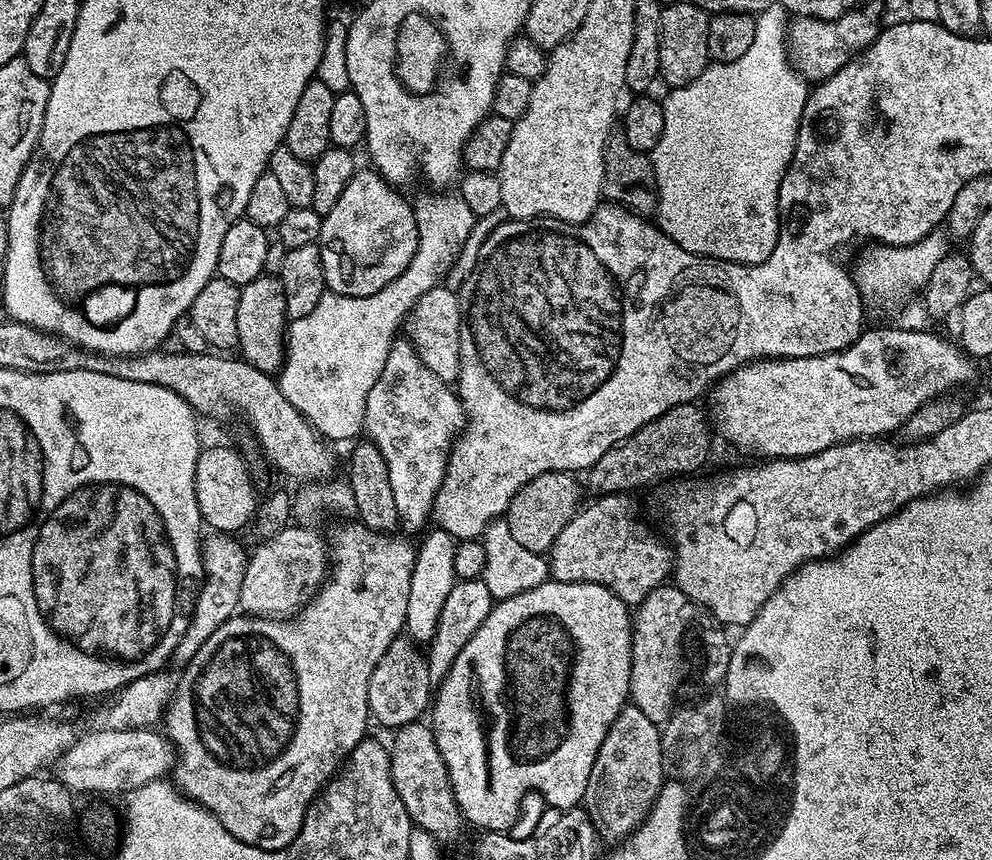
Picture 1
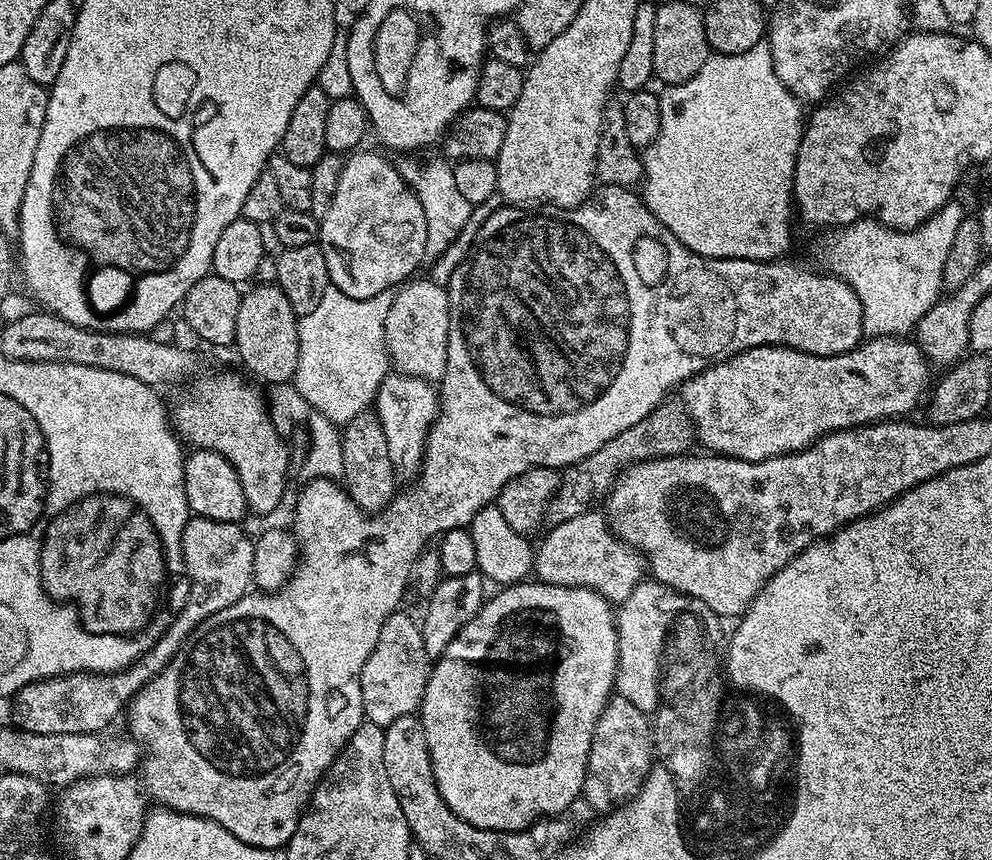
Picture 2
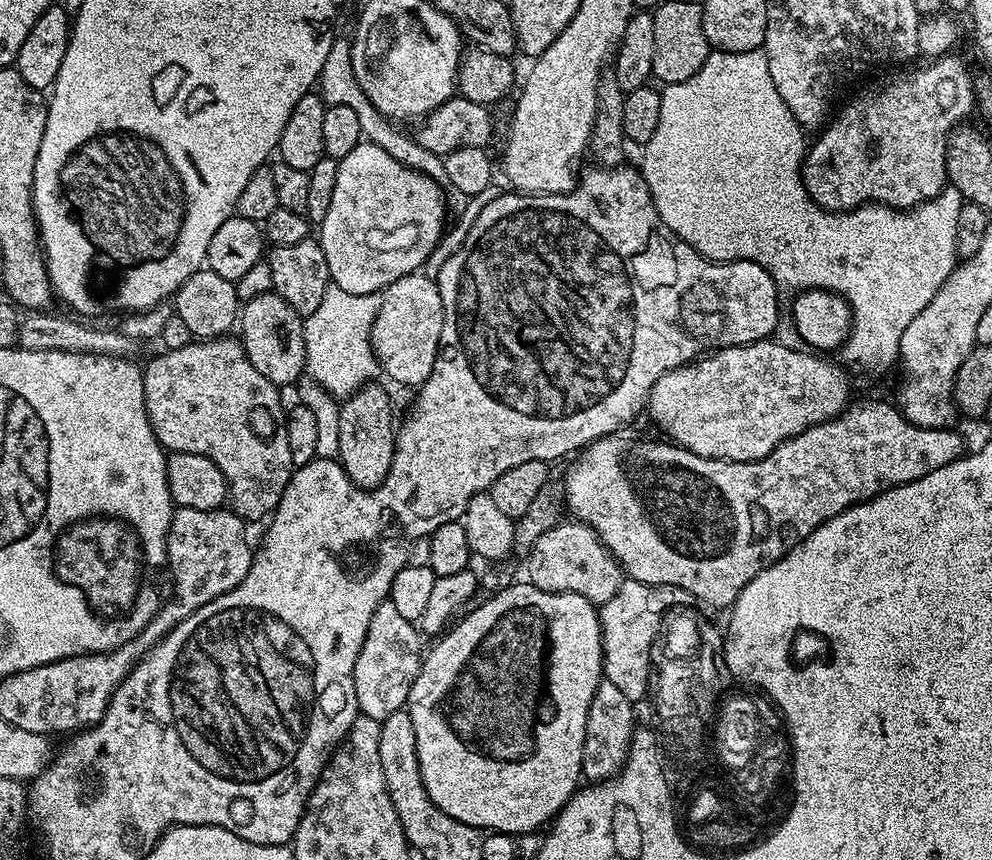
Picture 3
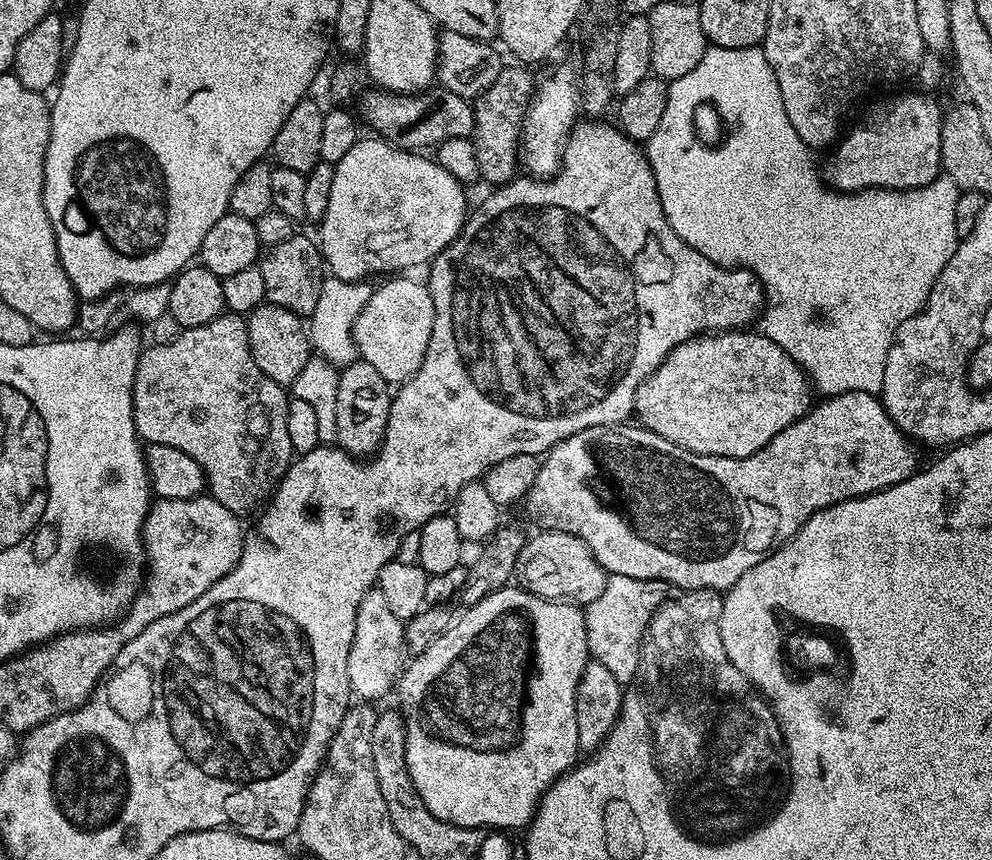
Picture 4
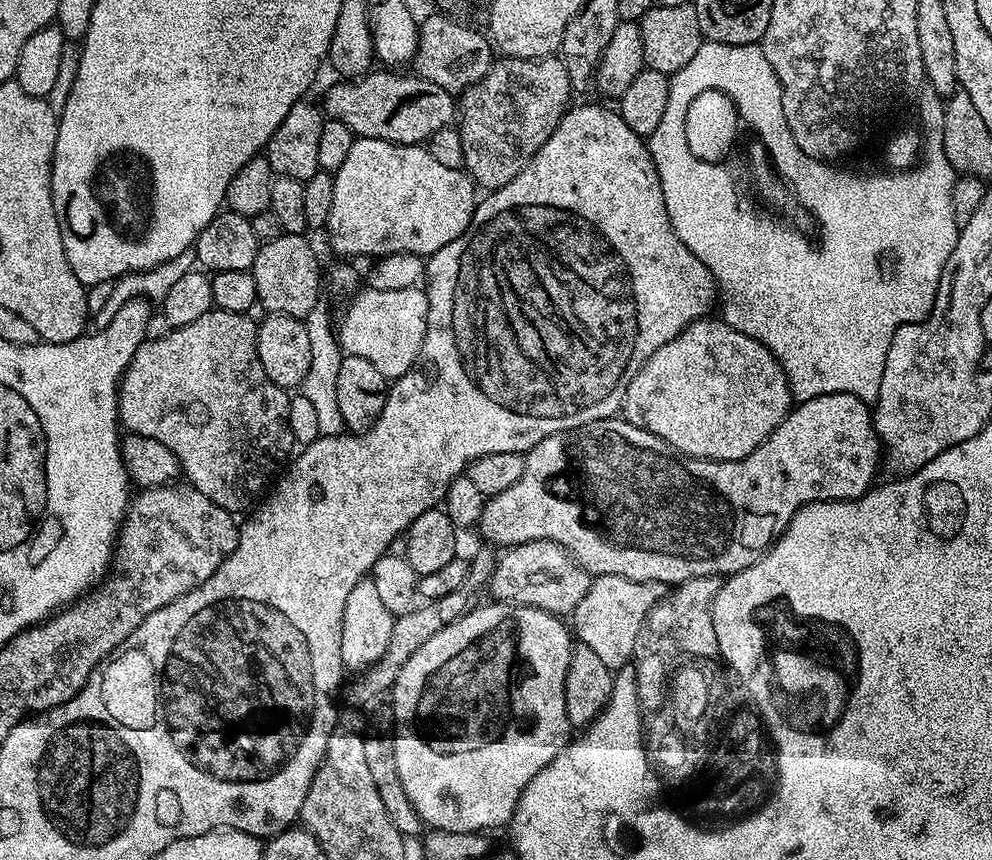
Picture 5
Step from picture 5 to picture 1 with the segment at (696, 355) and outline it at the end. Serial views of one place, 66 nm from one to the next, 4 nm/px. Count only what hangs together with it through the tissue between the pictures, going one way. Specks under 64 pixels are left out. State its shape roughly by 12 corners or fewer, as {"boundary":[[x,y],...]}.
{"boundary":[[872,328],[753,360],[711,415],[760,458],[903,429],[976,376],[959,343]]}

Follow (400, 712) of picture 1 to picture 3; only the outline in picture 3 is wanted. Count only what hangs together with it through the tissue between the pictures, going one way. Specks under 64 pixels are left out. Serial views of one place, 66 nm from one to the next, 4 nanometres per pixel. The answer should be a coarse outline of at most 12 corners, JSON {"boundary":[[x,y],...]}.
{"boundary":[[379,604],[354,668],[361,715],[407,705],[417,625]]}

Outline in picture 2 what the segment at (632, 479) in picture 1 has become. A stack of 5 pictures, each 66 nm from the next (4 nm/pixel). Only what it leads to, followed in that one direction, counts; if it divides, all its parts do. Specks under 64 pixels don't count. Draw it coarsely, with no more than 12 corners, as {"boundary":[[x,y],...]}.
{"boundary":[[669,398],[630,430],[563,469],[549,525],[589,511],[631,464],[697,443]]}

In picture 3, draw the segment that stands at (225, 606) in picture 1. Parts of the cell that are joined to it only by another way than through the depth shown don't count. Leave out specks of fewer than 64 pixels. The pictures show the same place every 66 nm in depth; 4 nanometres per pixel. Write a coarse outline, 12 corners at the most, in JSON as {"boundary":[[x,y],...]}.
{"boundary":[[177,507],[167,567],[176,597],[136,637],[147,650],[252,565],[245,520]]}

